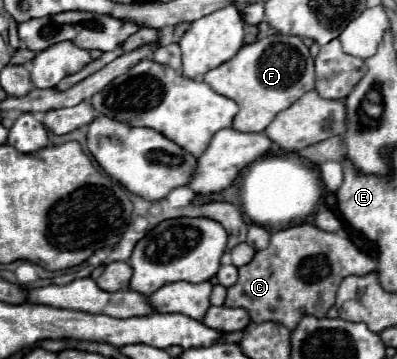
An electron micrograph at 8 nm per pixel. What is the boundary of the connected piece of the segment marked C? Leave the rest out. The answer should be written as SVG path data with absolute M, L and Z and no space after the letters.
M303 222L275 232L271 244L255 252L253 260L239 268L239 280L227 288L225 306L247 310L253 322L281 322L293 330L305 314L317 318L327 314L335 304L337 288L345 276L365 276L375 272L375 268L377 262L359 252L349 238L317 230L315 224Z

